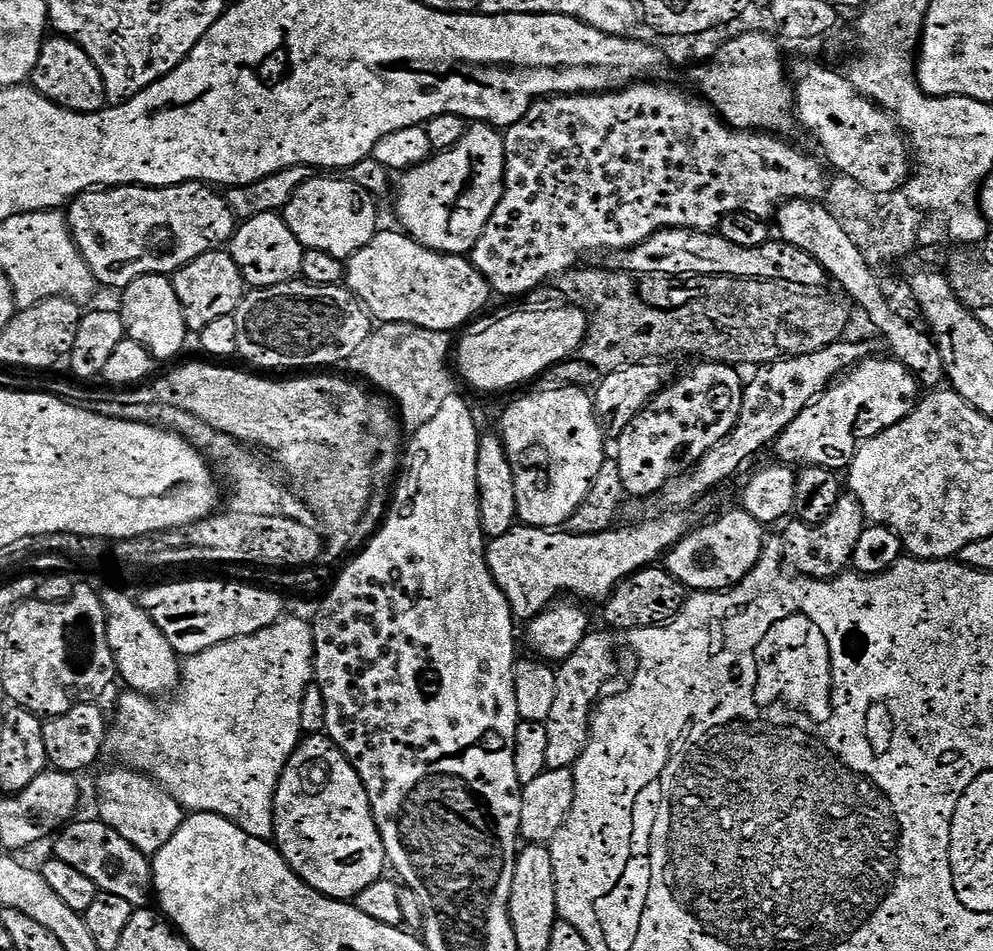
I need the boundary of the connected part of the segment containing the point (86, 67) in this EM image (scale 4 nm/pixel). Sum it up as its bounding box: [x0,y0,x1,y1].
[30,38,106,112]

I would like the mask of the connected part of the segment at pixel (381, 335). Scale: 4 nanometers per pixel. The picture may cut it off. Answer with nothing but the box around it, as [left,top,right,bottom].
[346,324,454,433]

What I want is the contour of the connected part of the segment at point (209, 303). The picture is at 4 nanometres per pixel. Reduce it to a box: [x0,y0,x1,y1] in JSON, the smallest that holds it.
[171,250,246,334]

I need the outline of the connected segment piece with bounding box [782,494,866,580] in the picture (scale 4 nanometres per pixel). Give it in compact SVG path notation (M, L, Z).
M844 494L821 524L797 523L795 527L789 534L788 541L783 541L782 544L782 556L790 568L792 563L791 571L801 576L809 576L811 580L831 580L849 567L858 534L862 534L866 521L860 504L851 495Z

